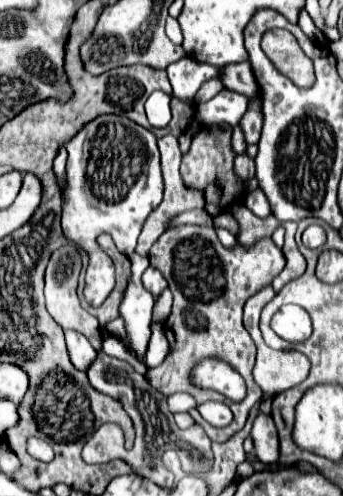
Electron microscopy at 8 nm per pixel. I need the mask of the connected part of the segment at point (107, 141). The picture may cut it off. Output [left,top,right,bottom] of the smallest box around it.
[62,115,162,307]

